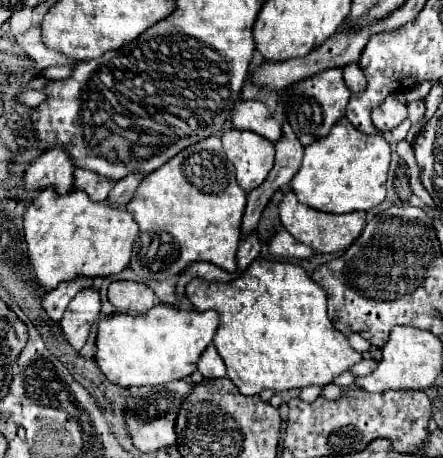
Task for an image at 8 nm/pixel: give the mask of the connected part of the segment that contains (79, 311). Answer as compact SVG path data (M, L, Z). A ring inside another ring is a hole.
M82 290L78 292L72 302L68 304L62 320L60 320L60 328L62 334L66 338L66 342L74 348L80 350L90 334L90 326L98 320L100 316L100 296L98 290Z

